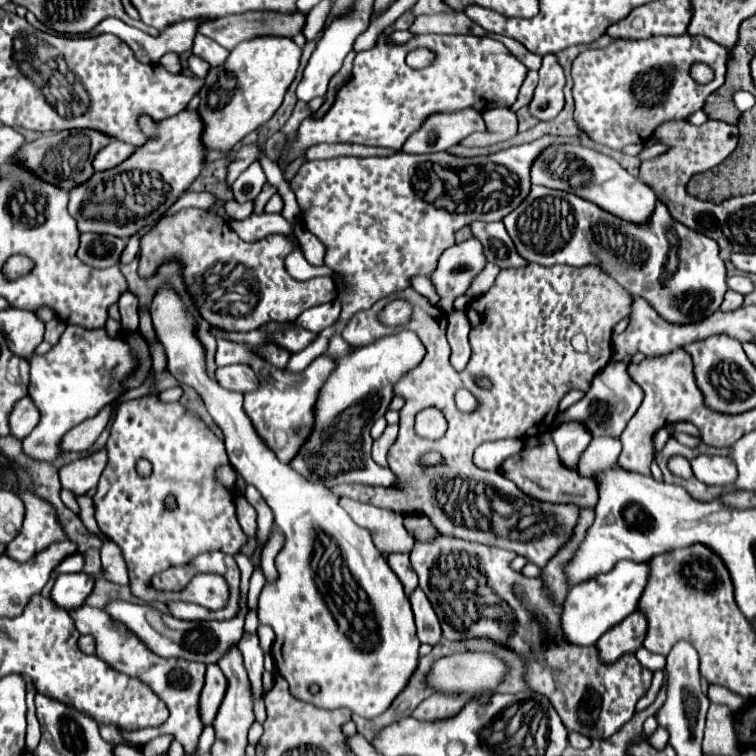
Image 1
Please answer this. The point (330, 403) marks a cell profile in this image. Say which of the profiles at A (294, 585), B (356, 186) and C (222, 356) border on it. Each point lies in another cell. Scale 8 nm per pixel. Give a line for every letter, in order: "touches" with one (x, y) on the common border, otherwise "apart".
A: touches (307, 478)
B: touches (330, 341)
C: touches (316, 403)

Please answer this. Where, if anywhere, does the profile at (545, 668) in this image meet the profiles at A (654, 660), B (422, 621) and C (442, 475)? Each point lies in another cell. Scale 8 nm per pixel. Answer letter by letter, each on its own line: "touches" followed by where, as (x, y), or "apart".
A: touches (641, 664)
B: touches (432, 608)
C: touches (479, 542)

